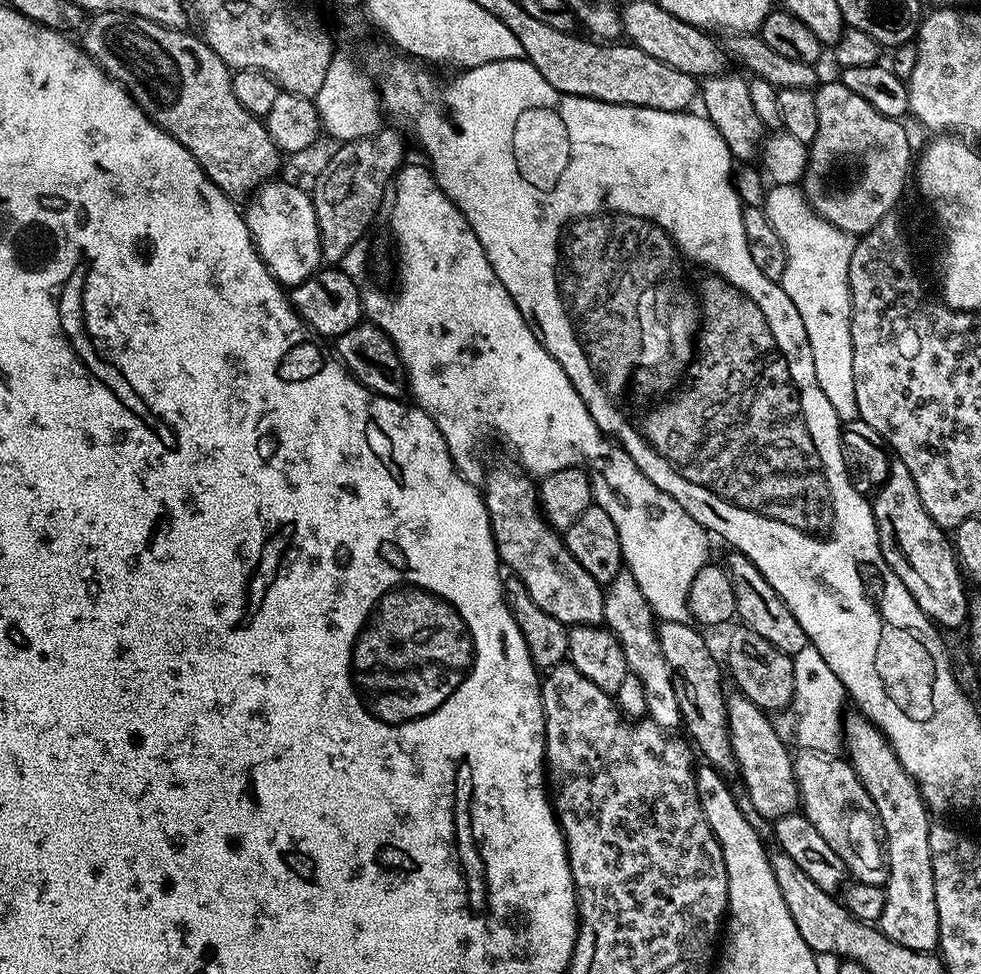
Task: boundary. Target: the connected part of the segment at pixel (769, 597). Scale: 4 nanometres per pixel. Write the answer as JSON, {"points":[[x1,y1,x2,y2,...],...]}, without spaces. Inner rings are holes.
{"points":[[735,550,729,551,727,554,729,556,728,562,726,561,726,569,728,578,733,583,736,616,739,623,753,628,758,634,762,634,762,638,766,638,768,642,778,646,778,650,795,658,803,648,809,647,806,630,802,626,798,626,798,618,794,618,794,614,790,614,790,606,786,602,782,602,782,598,774,590,774,586,770,586,770,582,766,582,766,578,762,578,762,570,758,570,758,566,754,566,754,562,750,562,750,558,746,558,741,552]]}

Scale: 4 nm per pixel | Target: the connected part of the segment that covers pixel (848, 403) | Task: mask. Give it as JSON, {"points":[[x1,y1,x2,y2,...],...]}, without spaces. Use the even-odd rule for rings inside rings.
{"points":[[772,184,764,197,763,209,766,218,770,218,770,226,778,230,778,238,782,238,782,246,788,255,786,270,778,283,788,295,788,300,794,302,796,316,802,318,806,347,812,355,812,371,820,379,822,394,826,402,834,406,834,414,838,414,840,421,855,421,858,417,858,398,854,398,854,346,850,338,852,299,848,285,850,254,854,254,856,245,853,233,838,230,838,226,826,222,826,218,815,212,800,184]]}

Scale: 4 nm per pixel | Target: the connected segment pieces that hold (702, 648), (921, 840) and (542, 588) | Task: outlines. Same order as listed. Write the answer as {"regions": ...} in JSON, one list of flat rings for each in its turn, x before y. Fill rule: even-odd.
{"regions":[[[666,620,659,625,658,631,662,654,666,654,676,682,676,697,683,727,688,727,695,751,699,755,701,752,703,759,721,774,728,774,728,771,736,768,736,759,728,729,728,696,724,692,725,673,721,661,720,664,716,661,711,646,704,641,704,632,691,623]],[[852,710,844,717,844,748,852,751,850,763,858,774,862,786,874,802,880,817,882,829,882,843,888,862,888,878,886,881,885,906,878,921,878,927,886,938,898,942,898,946,906,946,910,950,932,952,940,942,940,923,938,922,938,906,934,894,934,870,932,869,932,855,930,854,930,830,932,824,930,809,924,803,924,796,920,793,920,786,916,779,906,771,902,762,896,757,896,752,890,742,859,710]],[[518,466,490,468,484,479,485,504,495,536,496,552,501,563,515,572,534,602,551,617,569,626,601,625,604,619,604,588,587,573,569,552,563,537,549,527,539,509,535,481]]]}

